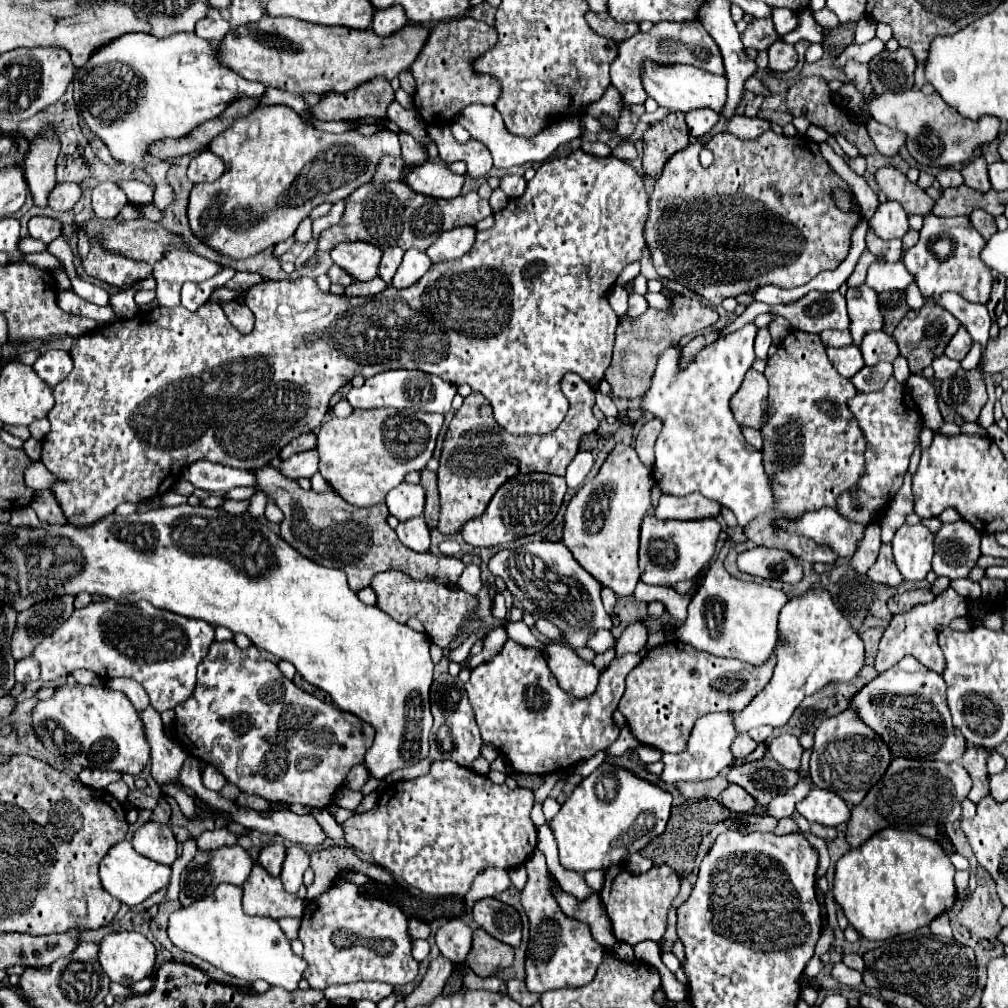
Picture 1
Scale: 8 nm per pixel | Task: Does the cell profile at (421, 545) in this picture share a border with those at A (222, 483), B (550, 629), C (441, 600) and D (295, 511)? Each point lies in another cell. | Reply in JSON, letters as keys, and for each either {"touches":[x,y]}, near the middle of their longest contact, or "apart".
{"A":"apart","B":"apart","C":"apart","D":{"touches":[408,547]}}

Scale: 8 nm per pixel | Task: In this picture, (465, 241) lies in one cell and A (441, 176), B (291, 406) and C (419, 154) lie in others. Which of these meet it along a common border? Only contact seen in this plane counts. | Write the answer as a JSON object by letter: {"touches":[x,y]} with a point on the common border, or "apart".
{"A":"apart","B":{"touches":[461,255]},"C":"apart"}

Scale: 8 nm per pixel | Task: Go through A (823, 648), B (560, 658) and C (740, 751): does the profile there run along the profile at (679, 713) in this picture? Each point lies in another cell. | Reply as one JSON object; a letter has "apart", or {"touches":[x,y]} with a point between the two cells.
{"A":{"touches":[764,686]},"B":"apart","C":"apart"}

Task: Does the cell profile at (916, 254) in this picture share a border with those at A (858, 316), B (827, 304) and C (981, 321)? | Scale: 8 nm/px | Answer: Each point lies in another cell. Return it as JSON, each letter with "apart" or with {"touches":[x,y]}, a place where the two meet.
{"A":"apart","B":"apart","C":{"touches":[960,295]}}

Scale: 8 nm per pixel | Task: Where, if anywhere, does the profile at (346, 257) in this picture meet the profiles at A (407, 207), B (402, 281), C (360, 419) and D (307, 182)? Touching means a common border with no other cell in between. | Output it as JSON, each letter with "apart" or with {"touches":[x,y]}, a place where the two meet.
{"A":{"touches":[360,241]},"B":"apart","C":"apart","D":"apart"}

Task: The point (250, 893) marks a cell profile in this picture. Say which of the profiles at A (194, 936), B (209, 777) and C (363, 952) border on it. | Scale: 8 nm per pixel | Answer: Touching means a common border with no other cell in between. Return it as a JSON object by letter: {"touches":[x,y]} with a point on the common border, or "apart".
{"A":{"touches":[253,914]},"B":"apart","C":{"touches":[304,910]}}

